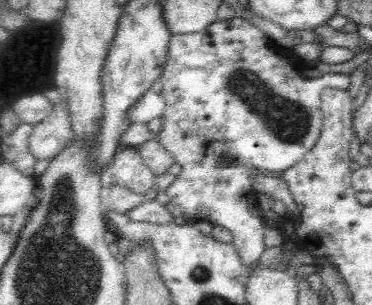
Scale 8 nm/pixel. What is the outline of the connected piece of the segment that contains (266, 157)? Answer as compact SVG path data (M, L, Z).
M233 18L229 19L229 21L215 21L213 24L210 24L209 27L205 29L205 31L201 31L198 33L193 34L186 34L186 35L175 35L171 36L169 40L169 51L167 53L167 59L165 61L164 67L162 68L162 72L160 75L160 80L162 83L161 89L158 91L160 96L163 98L163 101L165 102L165 107L163 108L163 111L161 112L161 129L159 129L159 132L157 133L156 140L160 143L160 146L163 147L163 149L166 149L173 157L174 157L174 163L177 163L177 165L180 165L181 170L180 172L175 176L174 181L169 185L169 187L166 188L165 192L167 194L167 197L173 205L177 205L179 209L182 211L182 215L184 215L184 218L191 222L193 220L201 220L203 222L210 222L213 226L221 226L222 228L227 228L232 234L232 243L233 246L239 250L239 256L241 256L241 260L244 261L244 263L249 267L249 265L255 265L257 263L257 260L260 259L261 254L263 253L263 250L266 248L265 244L263 244L263 235L265 235L265 220L262 217L261 213L258 211L257 200L255 200L255 189L254 189L254 181L256 180L256 177L259 175L259 173L269 173L272 175L278 175L279 173L285 171L286 169L289 169L289 167L293 167L295 163L299 163L301 159L305 157L305 153L307 151L311 151L313 147L315 147L315 143L317 143L317 139L321 136L322 126L323 126L323 112L321 111L321 91L324 89L327 89L329 87L331 88L337 88L346 90L347 87L349 87L349 74L345 73L323 73L321 76L317 77L307 77L305 76L306 72L306 66L302 63L301 65L296 65L293 63L293 59L291 57L287 57L287 55L281 55L281 53L276 53L276 51L283 51L284 49L279 49L271 40L270 37L263 34L257 27L245 22L244 20L241 20L240 18Z

